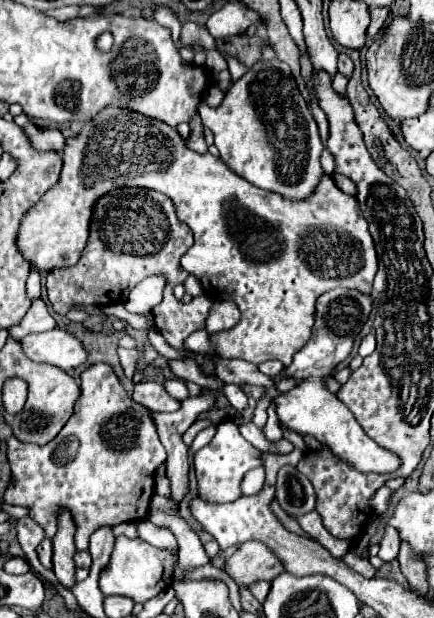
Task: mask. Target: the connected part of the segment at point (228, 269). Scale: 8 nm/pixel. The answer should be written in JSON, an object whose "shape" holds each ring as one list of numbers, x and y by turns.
{"shape":[[105,108,99,112,97,120,83,126,83,132,77,138,67,138,63,170,57,184,47,190,21,220,17,234,21,256,39,274,77,264,87,242,87,224,95,200,103,196,103,192,121,186,149,186,173,200,177,218,195,234,195,244,181,258,181,266,189,274,199,276,207,298,233,300,241,308,239,324,225,332,209,335,222,358,239,358,253,364,281,360,289,366,293,354,299,352,311,336,317,296,337,286,357,288,365,294,371,292,373,276,377,272,377,254,371,234,367,232,367,220,363,220,355,196,341,192,331,176,323,176,309,198,289,200,277,192,251,186,209,152,205,156,191,152,185,148,175,128,159,120,147,120,137,112,123,112,123,108]]}

